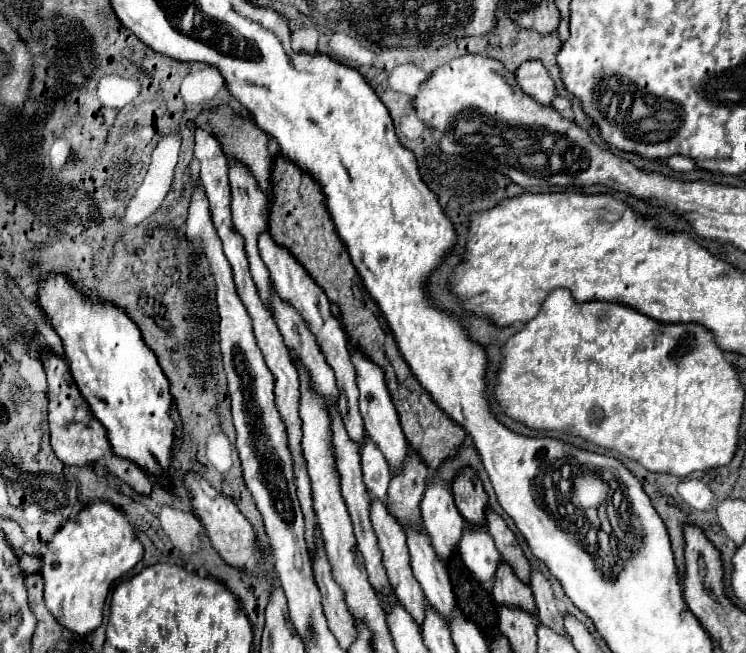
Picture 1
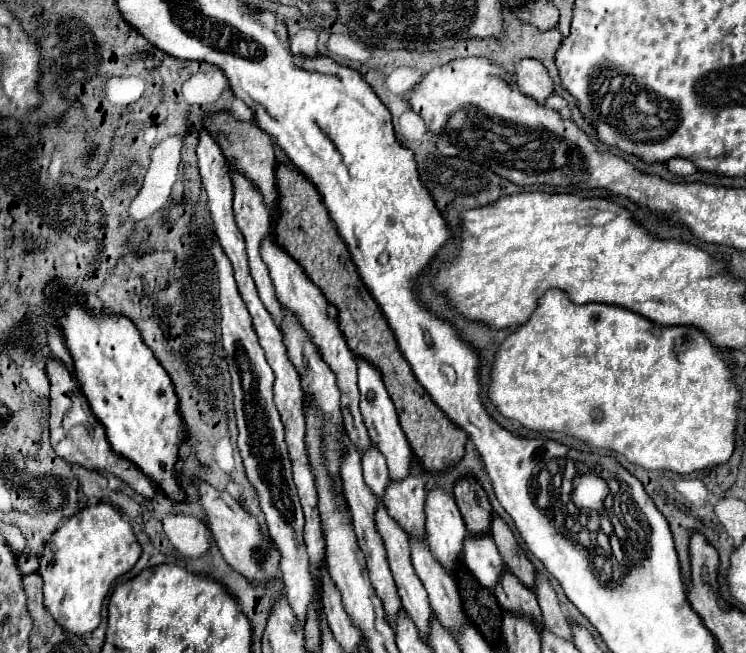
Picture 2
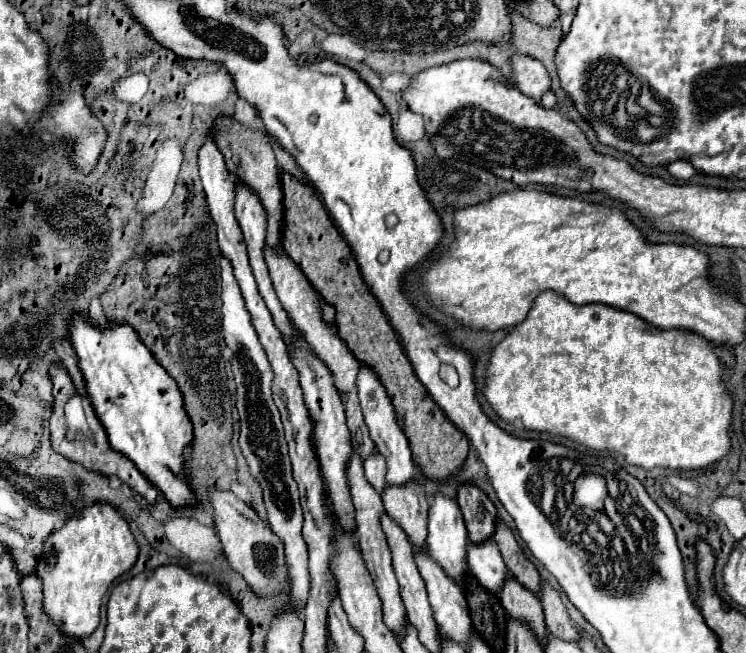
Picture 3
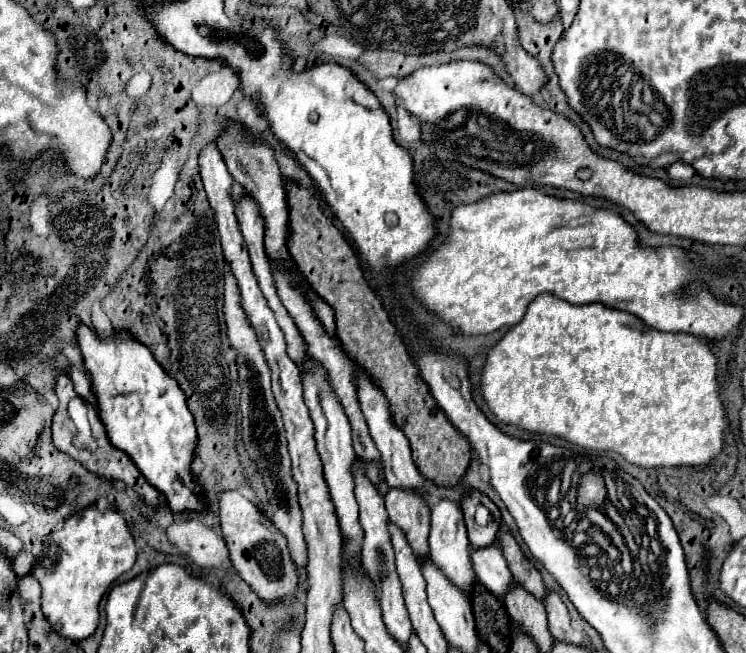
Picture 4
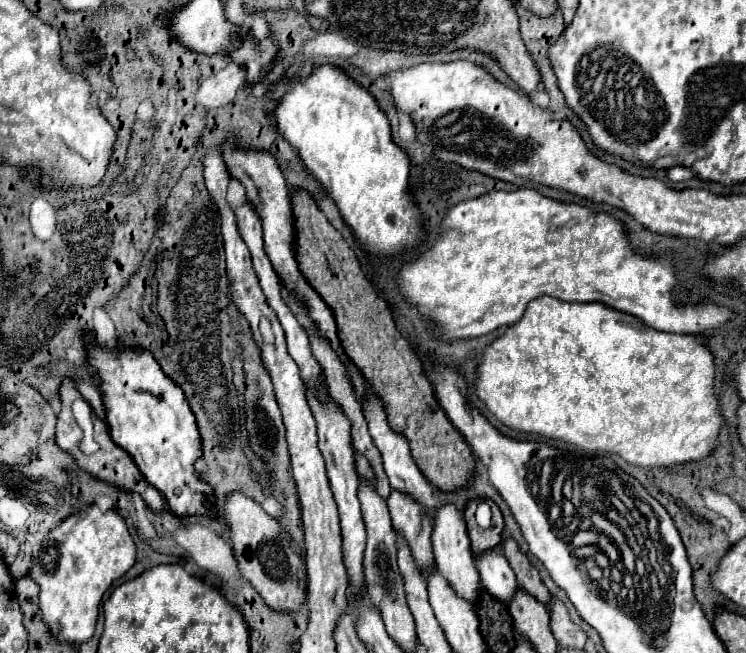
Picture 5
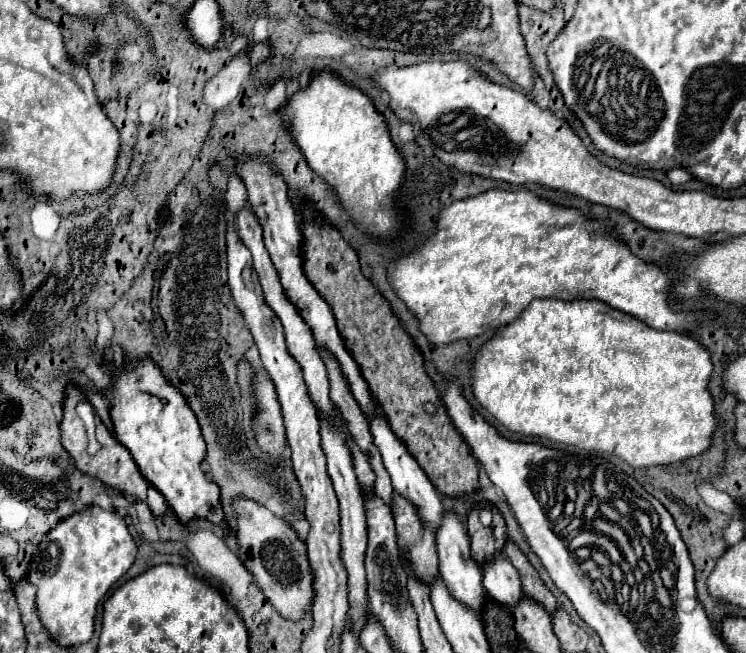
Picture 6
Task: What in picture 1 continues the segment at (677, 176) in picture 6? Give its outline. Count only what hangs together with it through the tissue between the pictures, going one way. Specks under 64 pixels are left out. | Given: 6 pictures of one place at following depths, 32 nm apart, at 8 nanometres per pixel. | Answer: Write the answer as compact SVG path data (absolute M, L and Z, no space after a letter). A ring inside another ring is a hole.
M672 156L672 158L668 158L668 166L674 168L674 170L690 172L690 170L694 170L696 162L692 158L686 158L686 156Z

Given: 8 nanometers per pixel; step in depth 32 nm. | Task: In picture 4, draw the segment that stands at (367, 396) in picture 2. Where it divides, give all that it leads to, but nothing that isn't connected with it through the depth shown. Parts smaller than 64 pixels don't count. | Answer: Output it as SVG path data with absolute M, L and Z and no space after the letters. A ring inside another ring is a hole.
M364 372L358 374L358 400L362 406L362 414L366 418L366 424L370 428L370 436L376 444L376 448L380 450L380 456L384 458L384 466L386 466L386 484L390 488L420 488L424 490L424 476L418 472L416 464L412 462L412 454L410 454L410 444L408 438L404 436L404 432L400 432L392 420L392 412L388 412L388 400L384 400L384 392L380 392L380 388L376 388L376 384L372 384L372 380L368 380L368 376L364 376Z

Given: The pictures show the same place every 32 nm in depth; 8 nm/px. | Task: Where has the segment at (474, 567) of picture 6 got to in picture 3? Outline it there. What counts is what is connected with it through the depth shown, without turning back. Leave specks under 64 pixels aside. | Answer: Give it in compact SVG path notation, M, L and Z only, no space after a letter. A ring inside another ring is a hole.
M440 492L432 496L432 504L428 508L428 538L426 538L426 544L428 544L430 556L444 568L444 572L448 576L452 576L456 582L462 582L464 576L468 574L468 564L466 564L468 534L466 534L462 512L460 512L456 500L452 500L450 496L444 496Z

